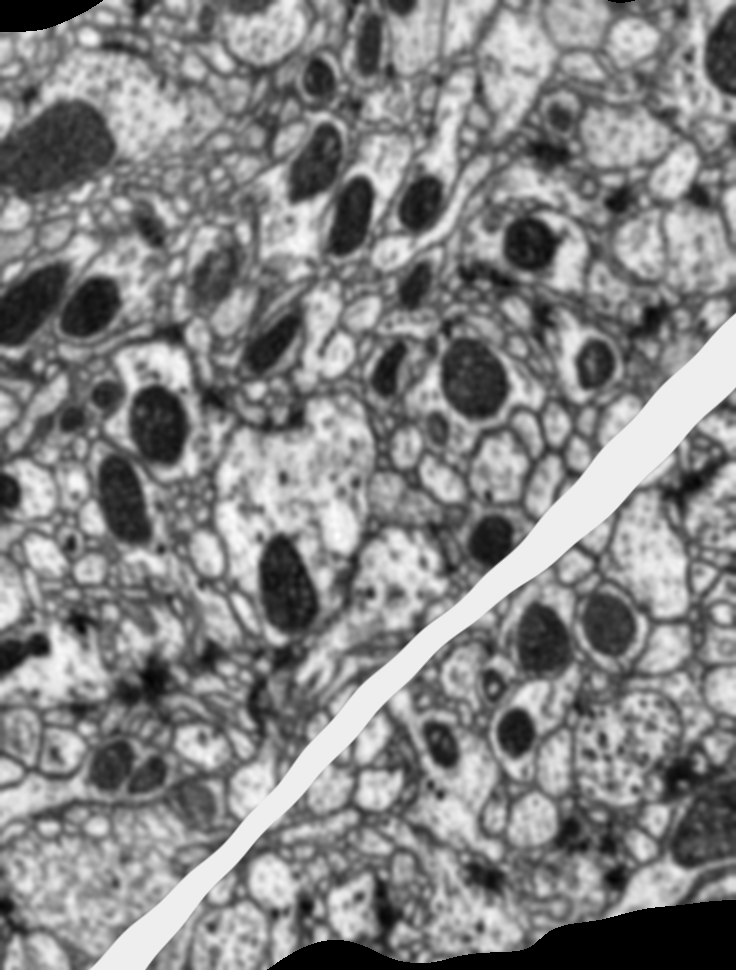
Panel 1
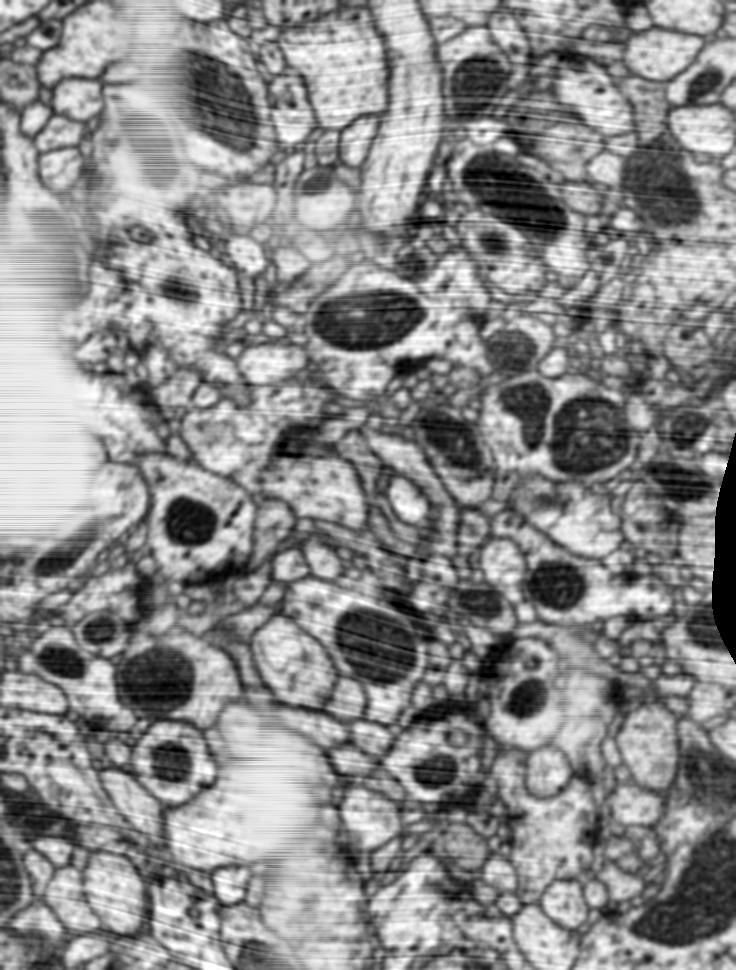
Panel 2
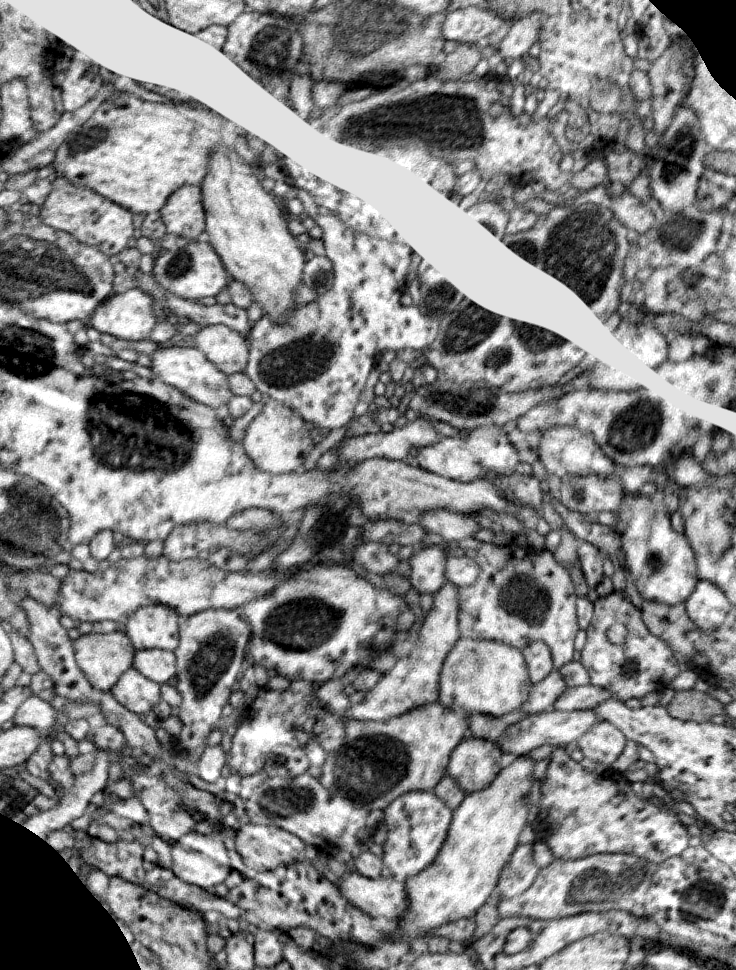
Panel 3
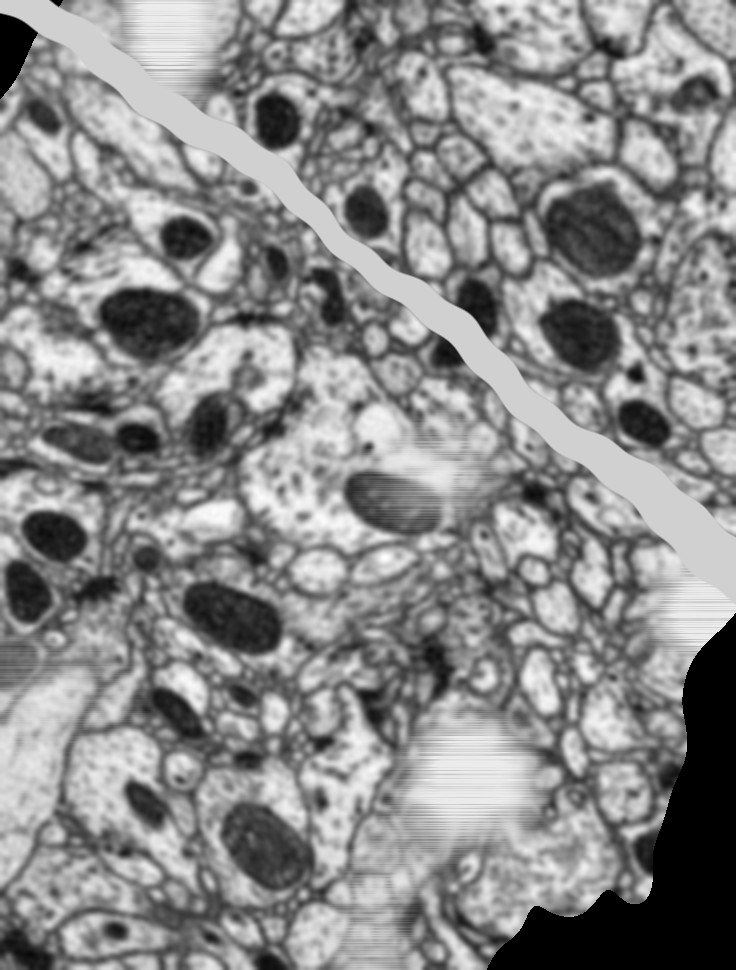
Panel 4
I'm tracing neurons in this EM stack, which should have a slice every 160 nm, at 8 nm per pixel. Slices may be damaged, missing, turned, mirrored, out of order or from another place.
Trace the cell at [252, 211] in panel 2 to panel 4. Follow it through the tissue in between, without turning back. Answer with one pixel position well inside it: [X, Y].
[247, 728]

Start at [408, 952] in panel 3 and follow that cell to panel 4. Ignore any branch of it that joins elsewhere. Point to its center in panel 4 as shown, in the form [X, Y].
[527, 128]

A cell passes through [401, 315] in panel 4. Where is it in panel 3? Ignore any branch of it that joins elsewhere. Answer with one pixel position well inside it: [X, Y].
[428, 575]

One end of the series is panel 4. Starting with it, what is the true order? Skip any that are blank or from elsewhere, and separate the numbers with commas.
4, 1, 2, 3

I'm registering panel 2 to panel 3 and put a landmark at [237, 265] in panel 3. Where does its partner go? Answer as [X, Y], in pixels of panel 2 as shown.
[362, 215]

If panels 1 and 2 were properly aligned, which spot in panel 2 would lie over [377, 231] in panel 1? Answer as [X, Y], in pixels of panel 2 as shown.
[519, 532]

